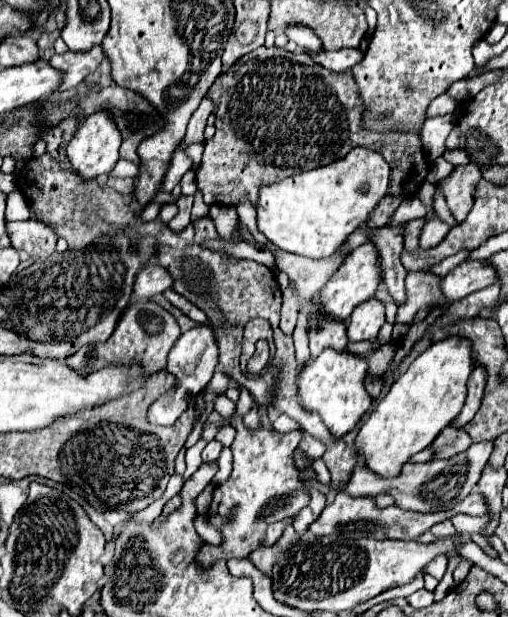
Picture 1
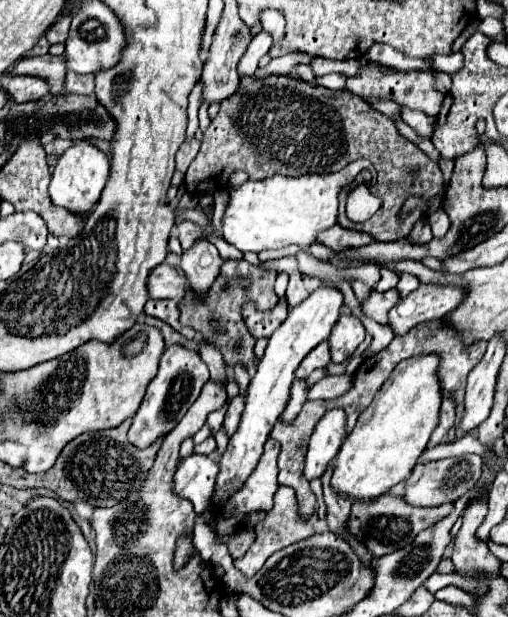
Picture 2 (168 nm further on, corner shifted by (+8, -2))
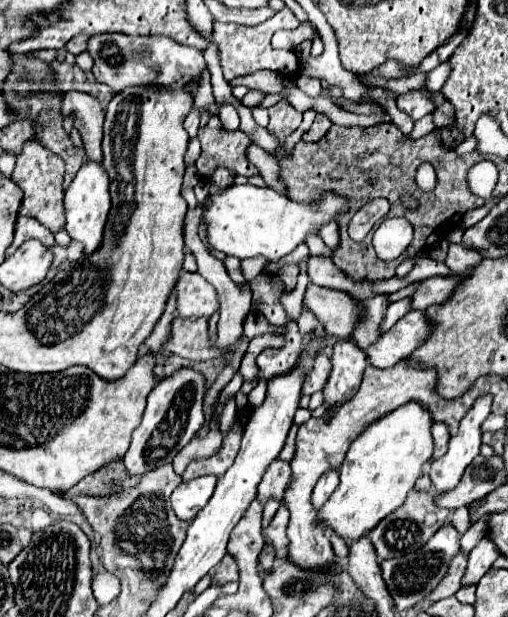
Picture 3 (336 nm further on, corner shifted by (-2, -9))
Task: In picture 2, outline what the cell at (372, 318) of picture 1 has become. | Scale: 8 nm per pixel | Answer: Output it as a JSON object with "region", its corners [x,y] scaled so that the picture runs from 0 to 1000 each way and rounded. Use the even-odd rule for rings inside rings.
{"region":[[[677,509],[661,528],[654,532],[654,541],[646,548],[646,561],[650,561],[650,574],[654,574],[654,587],[657,590],[673,590],[677,583],[685,583],[697,567],[709,561],[709,554],[717,551],[717,528],[701,512]]]}

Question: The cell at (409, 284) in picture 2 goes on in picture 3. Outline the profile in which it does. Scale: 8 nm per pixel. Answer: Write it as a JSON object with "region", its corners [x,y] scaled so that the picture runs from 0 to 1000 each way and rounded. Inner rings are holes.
{"region":[[[799,481],[799,485],[787,485],[787,488],[776,488],[768,494],[768,501],[760,504],[760,520],[752,524],[752,536],[764,536],[791,511],[799,511],[807,504],[807,491],[811,491],[811,481]]]}

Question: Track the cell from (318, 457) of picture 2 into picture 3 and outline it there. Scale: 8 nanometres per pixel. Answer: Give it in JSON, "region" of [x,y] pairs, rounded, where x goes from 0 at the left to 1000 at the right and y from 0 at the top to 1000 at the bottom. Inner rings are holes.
{"region":[[[646,760],[622,783],[618,789],[618,799],[614,799],[614,818],[618,822],[634,822],[646,806],[657,799],[657,793],[665,789],[665,760]]]}

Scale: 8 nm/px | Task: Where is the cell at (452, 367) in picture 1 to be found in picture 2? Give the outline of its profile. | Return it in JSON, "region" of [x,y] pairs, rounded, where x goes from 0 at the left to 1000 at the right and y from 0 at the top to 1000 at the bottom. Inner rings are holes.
{"region":[[[854,574],[803,580],[799,587],[787,587],[752,622],[728,658],[713,665],[697,697],[673,716],[657,746],[654,794],[661,801],[705,814],[732,814],[811,768],[819,746],[839,729],[862,684],[870,652],[858,606],[862,587],[866,583]]]}

